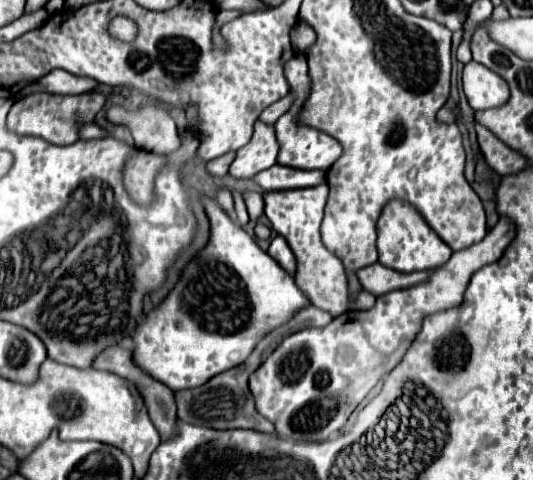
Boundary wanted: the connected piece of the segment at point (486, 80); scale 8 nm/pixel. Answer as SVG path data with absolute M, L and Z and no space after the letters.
M476 61L466 63L462 73L462 87L474 111L500 107L510 99L508 83L498 73L486 69Z

